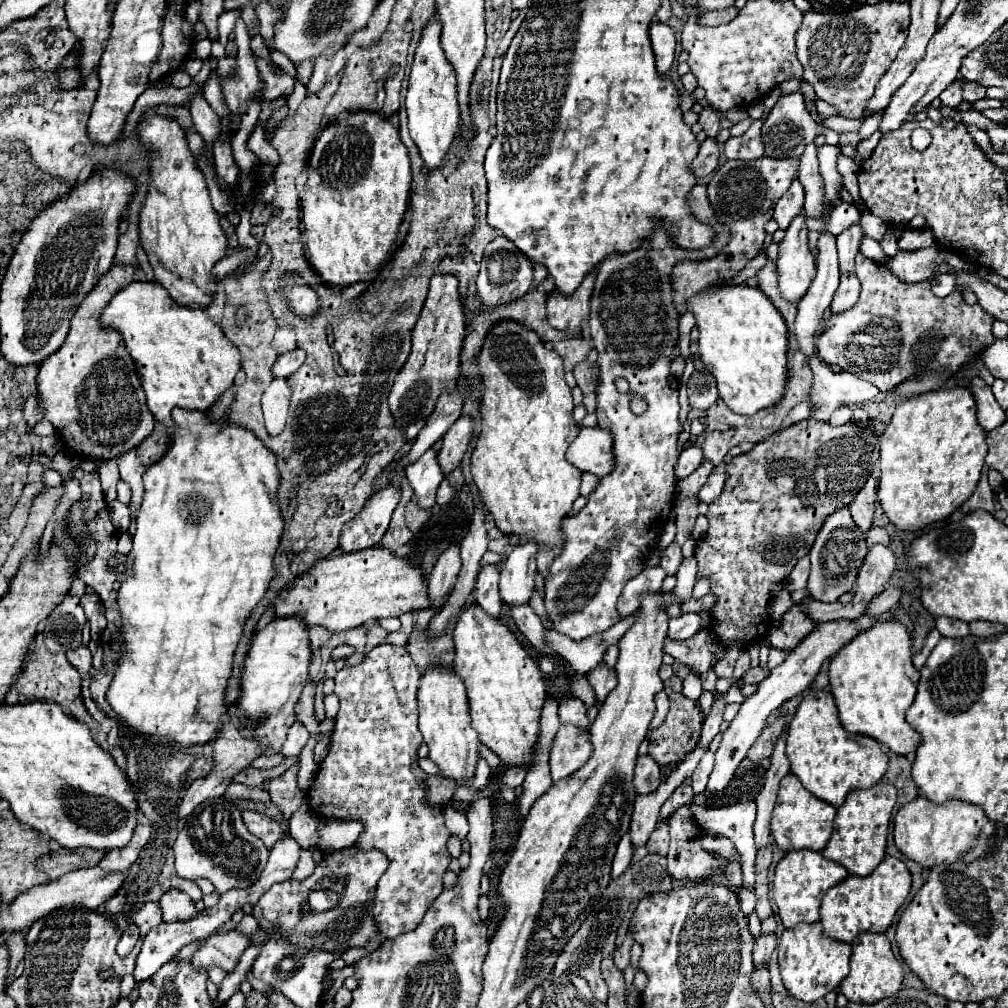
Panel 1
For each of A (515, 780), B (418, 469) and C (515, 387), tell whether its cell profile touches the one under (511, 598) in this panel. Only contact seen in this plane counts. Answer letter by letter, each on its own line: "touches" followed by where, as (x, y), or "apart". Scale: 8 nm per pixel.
A: apart
B: apart
C: touches (531, 541)

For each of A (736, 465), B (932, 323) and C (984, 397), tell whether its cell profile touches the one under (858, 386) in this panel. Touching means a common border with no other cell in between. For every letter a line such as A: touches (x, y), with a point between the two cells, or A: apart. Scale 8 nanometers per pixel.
A: touches (819, 419)
B: touches (847, 370)
C: apart

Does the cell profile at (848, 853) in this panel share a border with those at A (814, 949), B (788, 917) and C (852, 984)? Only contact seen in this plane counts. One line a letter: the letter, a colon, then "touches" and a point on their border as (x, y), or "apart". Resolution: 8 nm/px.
A: apart
B: touches (835, 862)
C: apart

